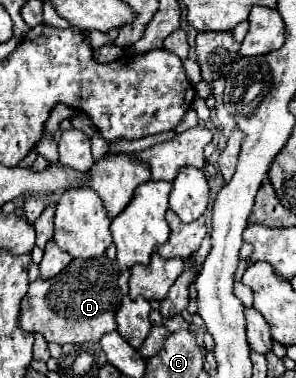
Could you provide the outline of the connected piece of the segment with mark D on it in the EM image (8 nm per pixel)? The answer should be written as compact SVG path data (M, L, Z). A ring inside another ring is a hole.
M106 256L94 260L72 260L58 276L50 280L38 278L22 298L20 328L24 332L42 334L46 342L54 344L84 344L98 342L104 334L116 330L114 314L124 294L128 294L130 270L118 270L114 260Z

